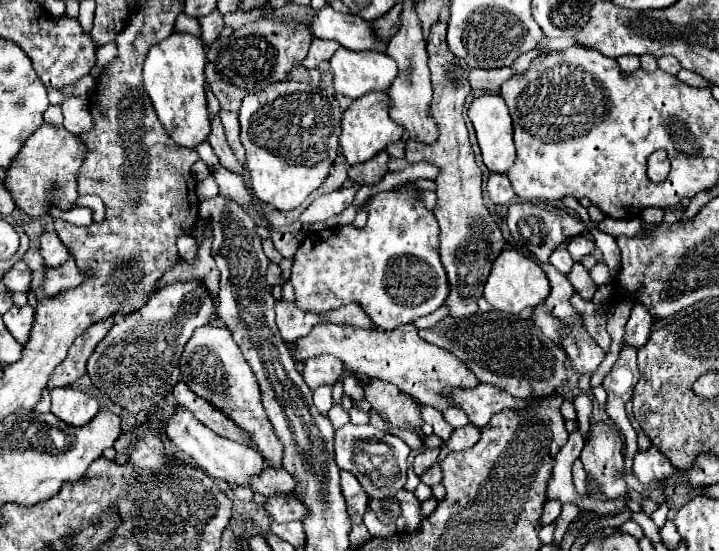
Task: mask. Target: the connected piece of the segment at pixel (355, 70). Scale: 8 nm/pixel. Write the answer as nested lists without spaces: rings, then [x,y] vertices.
[[[340,47],[330,57],[334,89],[346,97],[362,97],[372,91],[386,91],[398,69],[382,51],[350,51]]]

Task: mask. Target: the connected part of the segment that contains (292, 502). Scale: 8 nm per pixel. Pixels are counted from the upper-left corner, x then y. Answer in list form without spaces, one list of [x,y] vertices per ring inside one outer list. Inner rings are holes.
[[[290,493],[270,495],[268,503],[264,505],[264,509],[274,517],[276,523],[304,521],[304,517],[308,515],[308,507],[302,501],[290,497]]]

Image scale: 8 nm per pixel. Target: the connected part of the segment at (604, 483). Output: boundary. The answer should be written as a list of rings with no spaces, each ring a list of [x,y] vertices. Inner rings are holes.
[[[592,423],[580,461],[584,463],[586,473],[598,481],[606,499],[626,495],[626,483],[620,479],[620,473],[624,471],[622,437],[616,427]]]

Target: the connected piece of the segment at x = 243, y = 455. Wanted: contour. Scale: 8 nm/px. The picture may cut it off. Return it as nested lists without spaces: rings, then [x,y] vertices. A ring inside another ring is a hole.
[[[176,405],[176,415],[166,425],[166,435],[180,453],[184,453],[190,461],[196,463],[196,467],[200,467],[206,475],[210,475],[214,479],[226,481],[228,485],[250,487],[252,477],[258,477],[260,471],[264,471],[264,457],[258,453],[258,449],[236,443],[236,441],[228,441],[228,439],[212,433],[212,429],[208,429],[206,425],[196,421],[194,415],[180,405]]]

